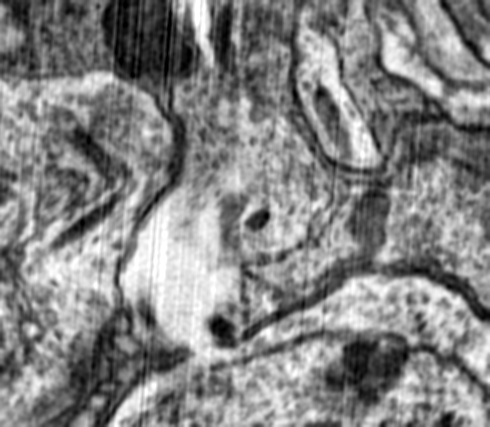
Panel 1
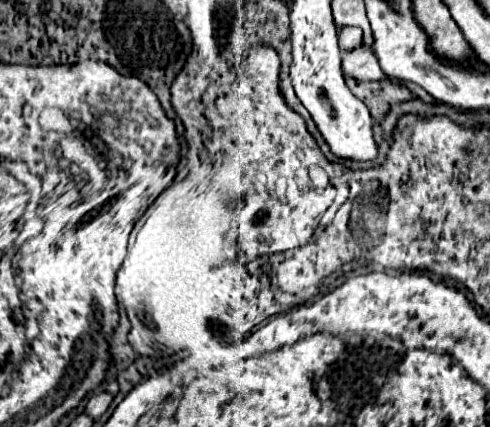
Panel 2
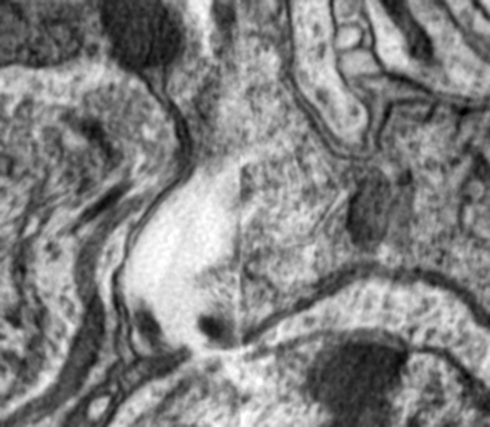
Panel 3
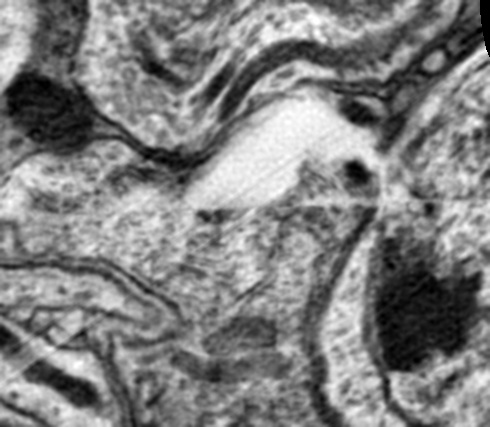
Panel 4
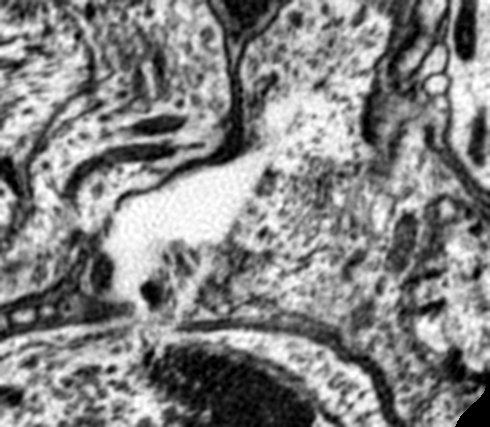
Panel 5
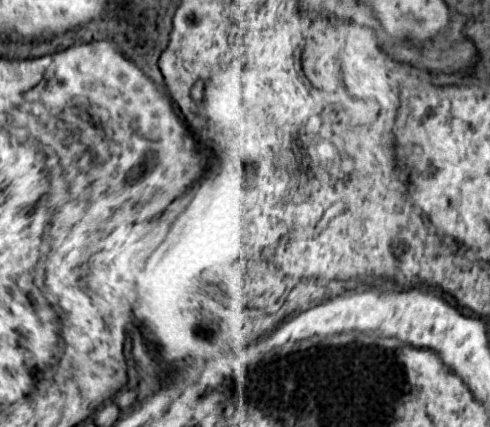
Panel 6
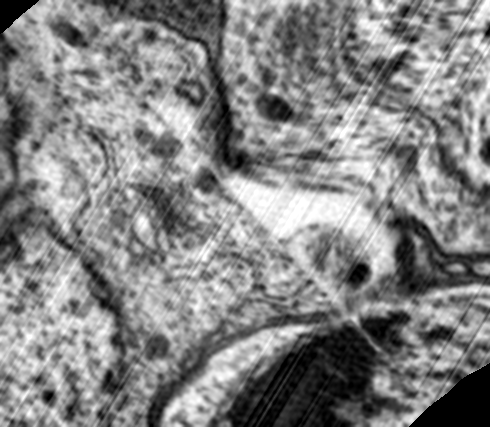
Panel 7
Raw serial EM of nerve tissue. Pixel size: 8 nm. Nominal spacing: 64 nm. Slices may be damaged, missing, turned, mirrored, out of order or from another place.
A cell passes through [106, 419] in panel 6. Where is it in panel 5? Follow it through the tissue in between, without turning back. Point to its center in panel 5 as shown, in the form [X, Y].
[22, 317]

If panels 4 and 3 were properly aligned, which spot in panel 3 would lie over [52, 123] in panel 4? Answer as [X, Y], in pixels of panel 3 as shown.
[147, 25]

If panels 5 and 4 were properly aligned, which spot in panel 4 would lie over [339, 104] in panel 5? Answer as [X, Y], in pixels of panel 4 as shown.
[104, 246]

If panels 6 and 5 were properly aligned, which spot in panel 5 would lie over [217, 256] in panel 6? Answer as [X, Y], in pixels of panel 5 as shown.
[199, 236]

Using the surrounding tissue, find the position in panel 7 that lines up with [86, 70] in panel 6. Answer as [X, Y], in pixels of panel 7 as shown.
[262, 0]

